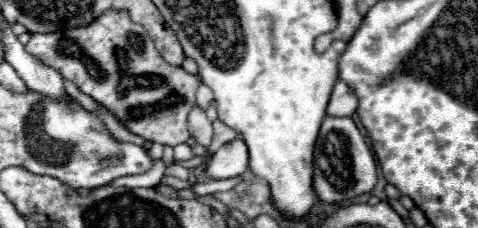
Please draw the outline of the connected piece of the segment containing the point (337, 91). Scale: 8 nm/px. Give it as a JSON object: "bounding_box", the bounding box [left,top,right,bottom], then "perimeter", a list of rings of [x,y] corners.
{"bounding_box":[326,81,358,117],"perimeter":[[[336,81],[332,97],[330,97],[328,107],[326,107],[326,113],[330,117],[352,117],[356,107],[358,107],[358,99],[352,93],[352,89],[346,83]]]}

